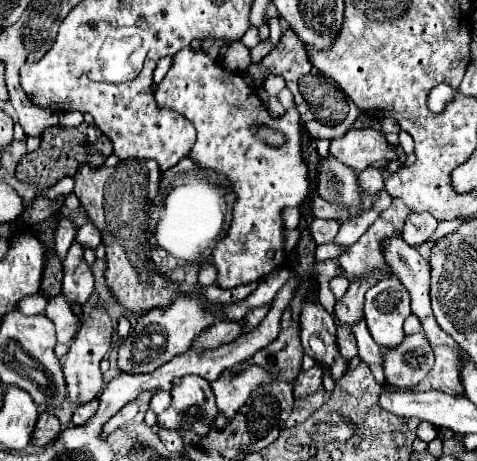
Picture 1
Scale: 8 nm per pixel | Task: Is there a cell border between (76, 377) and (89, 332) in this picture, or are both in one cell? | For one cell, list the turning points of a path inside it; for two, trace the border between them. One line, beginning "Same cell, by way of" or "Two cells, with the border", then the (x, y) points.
Same cell, by way of (73, 376), (83, 341)

